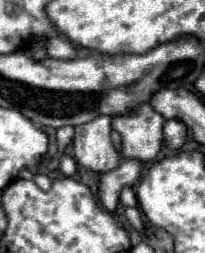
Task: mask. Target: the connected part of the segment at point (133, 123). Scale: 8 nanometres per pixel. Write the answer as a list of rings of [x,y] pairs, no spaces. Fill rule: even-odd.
[[[149,103],[129,117],[113,117],[113,129],[123,141],[123,157],[135,157],[143,163],[155,159],[163,143],[163,123],[165,119]]]

